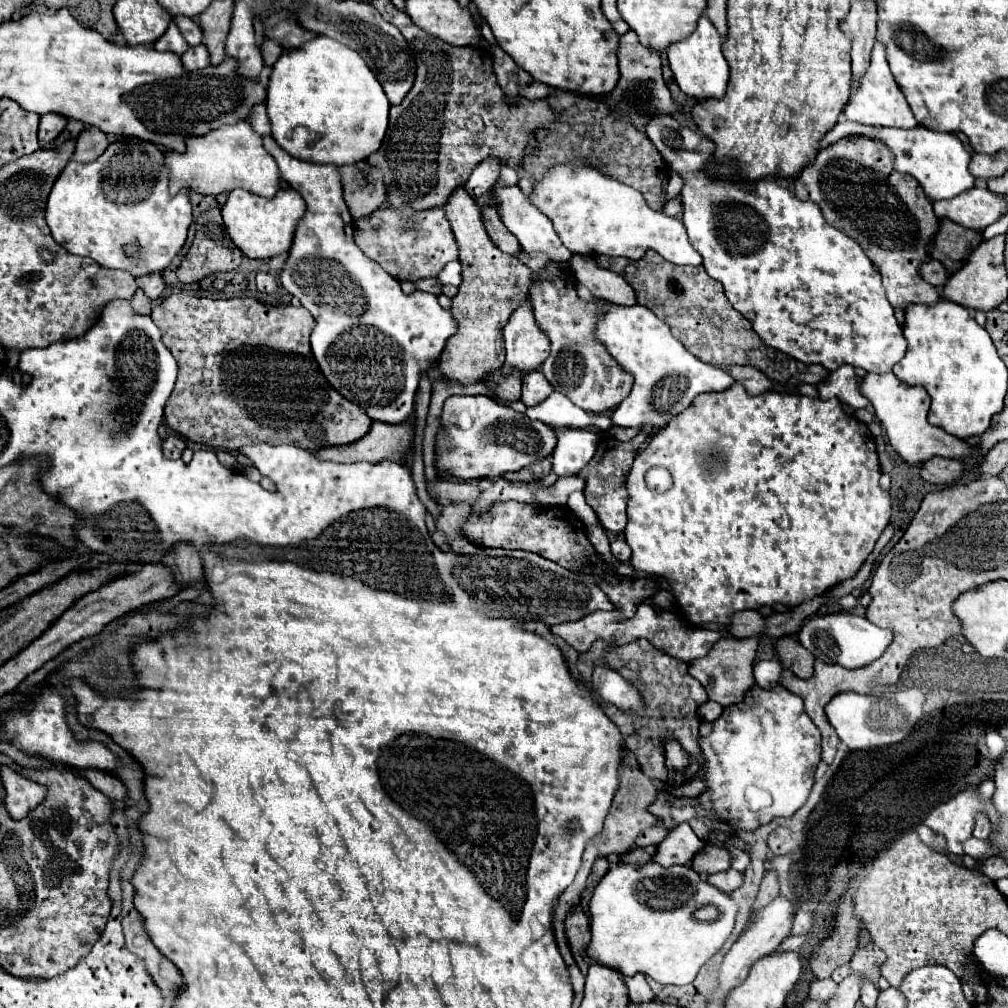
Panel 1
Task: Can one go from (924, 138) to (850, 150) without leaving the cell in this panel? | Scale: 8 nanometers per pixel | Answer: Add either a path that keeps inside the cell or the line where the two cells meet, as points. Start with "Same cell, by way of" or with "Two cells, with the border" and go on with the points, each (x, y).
Two cells, with the border (832, 145), (843, 138), (857, 136), (864, 136), (870, 139), (878, 138), (892, 150), (892, 153), (895, 155), (895, 163)

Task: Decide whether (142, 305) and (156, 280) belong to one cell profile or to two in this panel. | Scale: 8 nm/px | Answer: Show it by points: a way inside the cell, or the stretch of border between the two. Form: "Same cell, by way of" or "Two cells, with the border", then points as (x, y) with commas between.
Two cells, with the border (137, 290), (141, 290), (141, 292), (144, 292), (144, 295), (146, 297), (149, 297), (151, 300), (155, 302)

